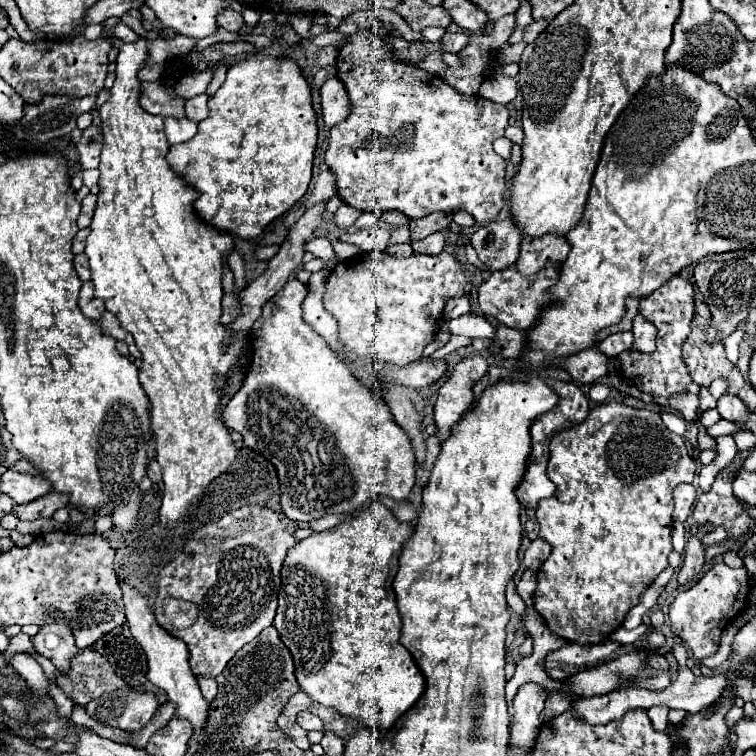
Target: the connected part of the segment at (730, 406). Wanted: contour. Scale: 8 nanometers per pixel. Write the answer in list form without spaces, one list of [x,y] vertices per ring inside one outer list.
[[[724,394],[718,400],[716,408],[718,408],[722,418],[726,418],[730,422],[736,422],[736,424],[746,424],[746,420],[750,418],[750,412],[748,412],[746,404],[738,396],[732,396],[732,394]]]

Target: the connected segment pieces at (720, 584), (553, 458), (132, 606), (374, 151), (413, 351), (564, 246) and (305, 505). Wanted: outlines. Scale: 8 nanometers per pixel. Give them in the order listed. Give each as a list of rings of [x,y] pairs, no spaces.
[[[716,562],[710,572],[706,572],[692,588],[682,590],[674,602],[670,604],[668,616],[676,638],[680,638],[694,654],[694,658],[702,660],[716,652],[716,642],[722,630],[738,616],[740,610],[746,608],[750,594],[750,574],[742,568],[730,568],[724,562]]]
[[[622,402],[596,404],[582,424],[578,424],[574,428],[560,430],[560,432],[556,432],[552,436],[552,440],[550,440],[548,478],[556,484],[556,492],[554,492],[552,498],[544,498],[536,508],[536,520],[538,520],[538,526],[540,526],[538,536],[544,538],[552,546],[552,554],[548,556],[548,560],[536,572],[538,574],[538,586],[536,586],[536,592],[534,592],[534,608],[538,610],[538,614],[544,618],[544,622],[548,624],[548,628],[554,634],[558,634],[560,638],[564,638],[570,644],[592,646],[592,644],[600,644],[600,642],[608,640],[610,634],[618,626],[622,626],[628,610],[640,602],[640,594],[644,594],[648,590],[648,586],[654,582],[654,578],[668,566],[668,554],[672,552],[672,542],[670,542],[672,510],[674,510],[672,490],[680,482],[692,482],[694,472],[696,472],[696,464],[694,464],[694,458],[686,450],[684,438],[672,434],[662,424],[660,414],[654,412],[654,410],[636,410],[636,408],[630,408],[630,406],[622,404]]]
[[[122,584],[122,592],[124,592],[124,606],[126,606],[126,620],[130,624],[130,632],[134,636],[134,640],[142,646],[142,650],[146,652],[148,658],[148,680],[162,688],[168,696],[168,702],[176,704],[176,718],[184,718],[192,724],[194,732],[200,734],[208,722],[208,702],[202,698],[198,682],[194,678],[194,674],[190,672],[188,666],[188,648],[184,646],[184,642],[180,642],[178,638],[172,638],[166,630],[162,630],[148,606],[148,600],[144,594],[132,590],[130,586]]]
[[[372,28],[372,30],[360,30],[356,34],[346,36],[346,44],[338,50],[338,58],[336,58],[336,70],[338,70],[338,78],[344,82],[346,92],[350,96],[350,116],[336,124],[334,128],[330,128],[330,142],[328,142],[328,150],[326,150],[326,164],[328,168],[334,172],[336,176],[336,190],[340,200],[344,200],[346,204],[362,210],[362,212],[372,212],[372,210],[398,210],[402,214],[406,214],[408,218],[416,220],[422,216],[428,216],[432,212],[444,212],[444,214],[456,214],[456,212],[468,212],[474,216],[474,220],[478,224],[488,224],[492,222],[498,212],[502,210],[504,202],[506,202],[506,160],[500,158],[494,150],[492,150],[492,142],[500,136],[504,136],[504,128],[508,126],[508,108],[504,104],[496,104],[490,102],[482,96],[466,96],[460,94],[458,90],[452,90],[452,86],[448,86],[440,76],[430,74],[428,70],[420,68],[420,66],[412,66],[412,64],[404,64],[394,56],[394,48],[392,48],[392,38],[396,38],[396,32],[392,28]]]
[[[364,252],[338,262],[338,266],[330,272],[326,280],[324,308],[336,318],[340,338],[352,354],[368,358],[372,364],[376,364],[376,368],[382,364],[406,366],[420,358],[424,346],[434,338],[438,328],[436,320],[442,318],[446,298],[462,296],[466,284],[466,274],[462,272],[456,258],[448,252],[440,252],[436,256],[412,254],[410,258],[396,258],[386,252]]]
[[[552,234],[536,240],[522,240],[520,258],[514,264],[520,274],[530,276],[532,270],[544,270],[548,264],[562,264],[570,252],[570,244],[566,238],[556,238]]]
[[[292,278],[264,304],[262,316],[250,330],[250,370],[242,388],[224,408],[224,422],[230,430],[238,430],[244,436],[244,444],[248,448],[260,452],[276,466],[280,478],[280,510],[296,522],[310,522],[328,514],[350,512],[378,494],[402,502],[408,498],[416,482],[412,442],[408,442],[404,430],[396,426],[392,412],[378,400],[374,390],[366,386],[302,320],[300,304],[304,296],[306,284]]]

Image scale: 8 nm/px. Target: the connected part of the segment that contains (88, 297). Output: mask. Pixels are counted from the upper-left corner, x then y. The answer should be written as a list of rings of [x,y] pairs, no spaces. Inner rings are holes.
[[[90,280],[82,284],[78,306],[80,306],[82,314],[84,314],[86,318],[92,318],[92,320],[98,320],[100,314],[104,312],[104,302],[98,300],[98,298],[94,298],[94,286],[92,286]]]

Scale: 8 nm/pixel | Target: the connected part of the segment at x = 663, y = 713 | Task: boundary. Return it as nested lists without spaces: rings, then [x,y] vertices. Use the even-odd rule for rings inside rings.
[[[654,706],[647,711],[652,726],[654,726],[656,730],[660,730],[660,732],[664,732],[666,726],[668,726],[667,714],[668,708],[662,708],[662,706]]]

